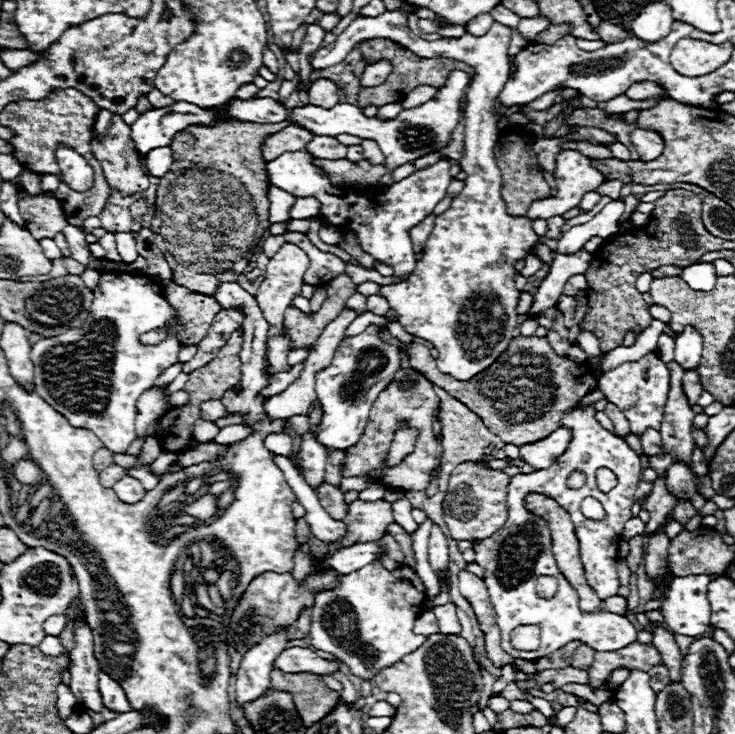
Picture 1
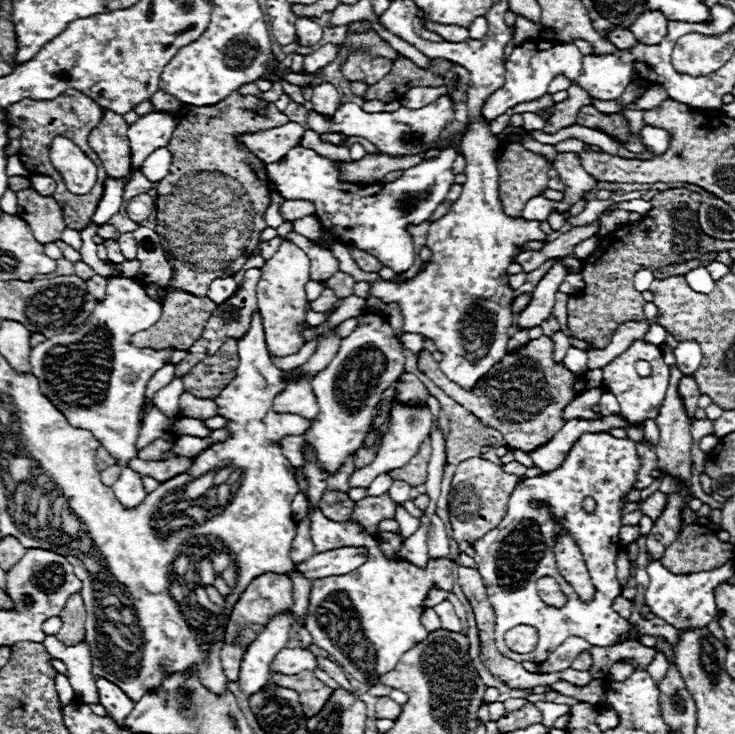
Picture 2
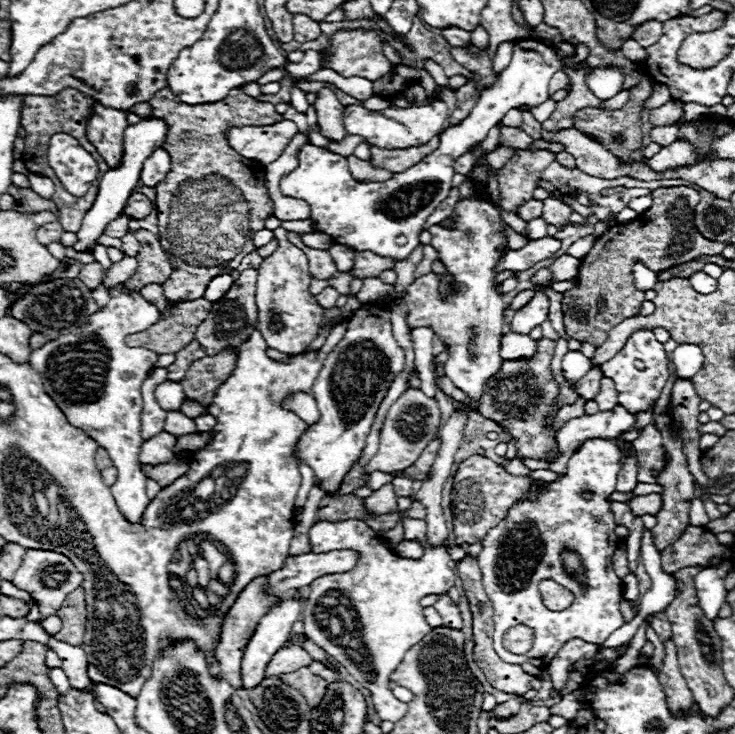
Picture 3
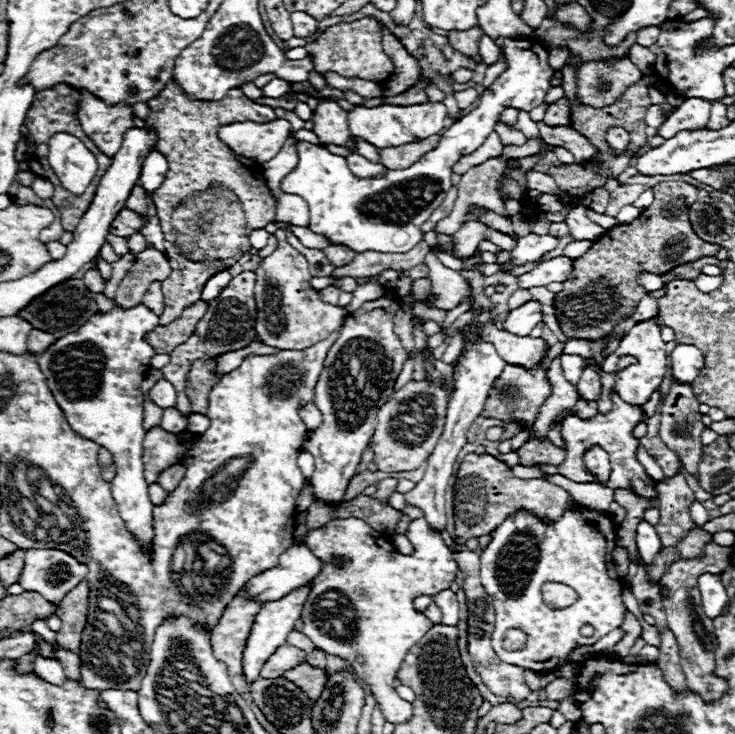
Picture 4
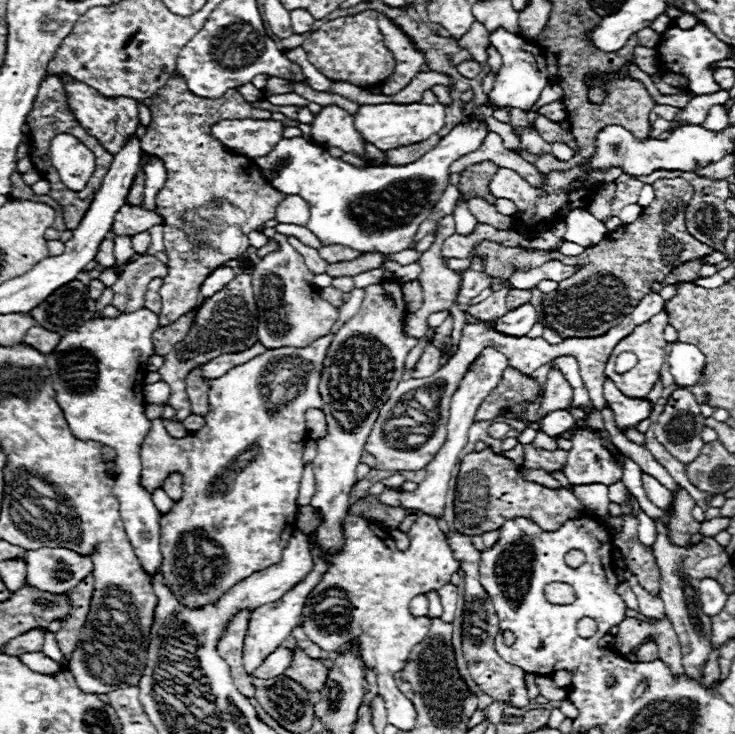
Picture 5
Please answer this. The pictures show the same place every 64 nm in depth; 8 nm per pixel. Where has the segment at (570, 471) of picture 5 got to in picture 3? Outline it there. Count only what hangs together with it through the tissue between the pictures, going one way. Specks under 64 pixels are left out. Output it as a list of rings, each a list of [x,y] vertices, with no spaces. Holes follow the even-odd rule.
[[[620,404],[610,412],[598,412],[592,416],[568,420],[556,434],[560,456],[556,462],[550,462],[552,472],[564,474],[570,456],[580,448],[580,442],[584,442],[584,438],[612,438],[612,442],[626,442],[622,434],[634,428],[634,424],[636,416],[628,414],[628,410],[624,410]],[[632,448],[630,456],[626,460],[622,460],[622,468],[618,474],[618,492],[632,492],[638,484],[638,458],[636,458],[636,450]]]

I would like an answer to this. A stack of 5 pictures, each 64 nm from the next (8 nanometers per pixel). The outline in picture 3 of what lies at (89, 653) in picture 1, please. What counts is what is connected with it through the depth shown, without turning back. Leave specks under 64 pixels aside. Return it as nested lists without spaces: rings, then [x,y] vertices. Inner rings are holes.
[[[50,636],[48,646],[62,660],[62,670],[66,672],[66,676],[70,678],[70,684],[74,688],[84,690],[84,688],[92,686],[90,678],[86,676],[86,666],[88,666],[86,652],[80,646],[70,646],[70,644],[56,640],[53,636]],[[82,676],[84,676],[84,680],[76,680],[76,678],[82,678]]]

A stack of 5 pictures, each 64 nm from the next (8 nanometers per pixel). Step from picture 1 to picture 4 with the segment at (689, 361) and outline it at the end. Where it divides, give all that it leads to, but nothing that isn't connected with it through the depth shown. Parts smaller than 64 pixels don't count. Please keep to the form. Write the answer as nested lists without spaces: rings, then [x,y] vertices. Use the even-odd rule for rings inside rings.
[[[676,344],[670,354],[670,370],[676,382],[692,384],[704,366],[704,354],[692,344]]]

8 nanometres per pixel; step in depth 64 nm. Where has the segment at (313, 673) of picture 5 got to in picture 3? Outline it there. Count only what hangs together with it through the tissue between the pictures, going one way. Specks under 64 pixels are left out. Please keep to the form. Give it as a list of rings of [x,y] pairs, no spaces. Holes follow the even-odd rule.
[[[300,668],[296,672],[290,672],[290,674],[282,674],[280,676],[288,686],[294,686],[296,690],[302,692],[302,696],[306,698],[308,706],[310,708],[316,708],[326,692],[326,686],[328,682],[316,674],[312,674],[308,668]]]

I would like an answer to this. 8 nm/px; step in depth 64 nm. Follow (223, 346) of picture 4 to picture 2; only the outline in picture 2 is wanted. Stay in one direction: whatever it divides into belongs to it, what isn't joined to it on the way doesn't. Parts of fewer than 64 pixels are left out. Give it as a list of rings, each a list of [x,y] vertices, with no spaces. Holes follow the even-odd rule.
[[[252,268],[252,270],[246,270],[244,282],[242,282],[240,288],[236,290],[236,294],[234,294],[232,298],[228,298],[224,304],[218,304],[218,306],[216,306],[216,310],[210,314],[210,318],[208,318],[208,322],[206,322],[206,326],[204,326],[202,336],[188,348],[188,356],[186,356],[182,362],[176,364],[176,378],[188,374],[190,368],[192,368],[196,362],[204,360],[206,356],[216,354],[226,340],[230,340],[230,338],[236,338],[236,340],[244,338],[244,334],[246,334],[248,328],[250,328],[252,314],[258,310],[258,308],[256,308],[256,284],[258,284],[258,278],[260,278],[260,269]]]

